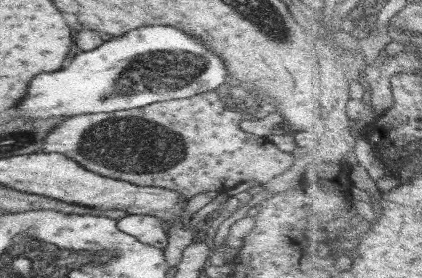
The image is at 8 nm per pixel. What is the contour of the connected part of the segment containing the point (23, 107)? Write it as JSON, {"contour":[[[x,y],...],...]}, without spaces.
{"contour":[[[138,27],[119,36],[112,36],[92,51],[78,53],[68,61],[68,67],[52,73],[36,75],[28,85],[28,95],[16,105],[20,117],[60,118],[91,113],[108,113],[118,110],[139,108],[151,103],[184,99],[188,96],[212,91],[224,83],[226,66],[220,56],[216,56],[203,45],[196,36],[177,27]]]}

